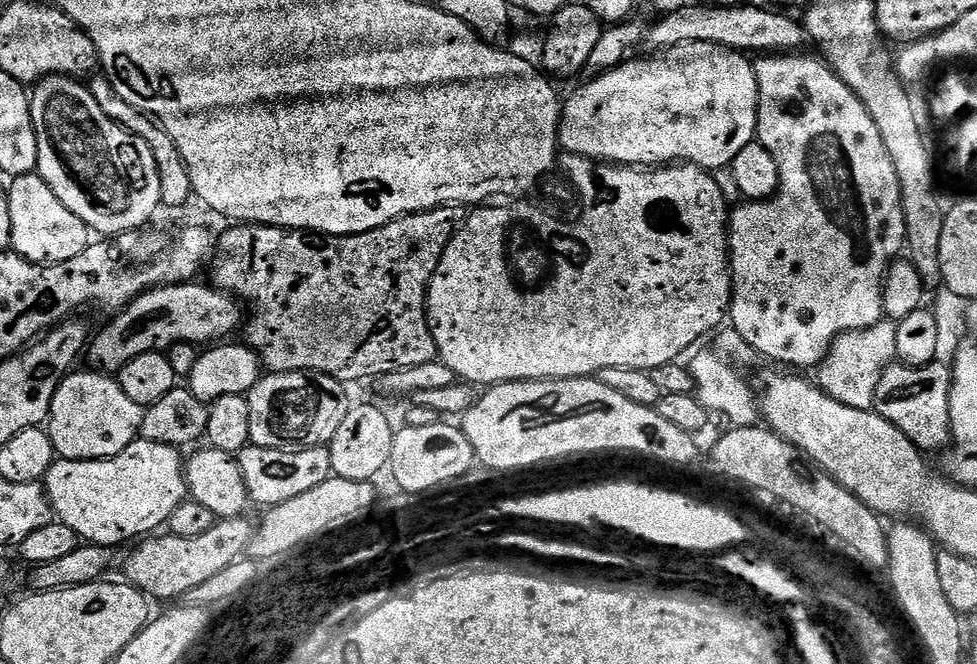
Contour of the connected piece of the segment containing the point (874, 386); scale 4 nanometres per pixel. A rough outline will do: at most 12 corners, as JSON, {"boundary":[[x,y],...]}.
{"boundary":[[897,323],[836,337],[817,385],[840,405],[875,407],[897,361]]}

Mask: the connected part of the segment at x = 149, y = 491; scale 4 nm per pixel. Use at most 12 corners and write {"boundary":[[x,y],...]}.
{"boundary":[[143,438],[57,459],[55,519],[112,548],[189,499],[181,449]]}

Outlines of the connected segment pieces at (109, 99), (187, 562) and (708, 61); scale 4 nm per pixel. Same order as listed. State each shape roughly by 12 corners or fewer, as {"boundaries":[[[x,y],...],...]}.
{"boundaries":[[[93,75],[98,106],[142,138],[158,166],[161,205],[180,208],[194,193],[174,138],[153,117],[122,102],[107,76]],[[253,521],[164,534],[128,556],[127,583],[179,601],[247,553]],[[710,42],[581,83],[559,147],[729,167],[756,140],[753,61]]]}

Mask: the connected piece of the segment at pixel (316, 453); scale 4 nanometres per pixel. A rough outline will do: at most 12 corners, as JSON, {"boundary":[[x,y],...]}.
{"boundary":[[330,450],[238,453],[248,499],[275,506],[333,476]]}

